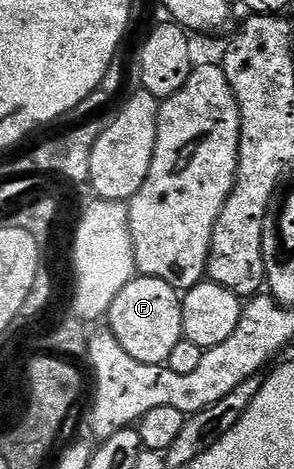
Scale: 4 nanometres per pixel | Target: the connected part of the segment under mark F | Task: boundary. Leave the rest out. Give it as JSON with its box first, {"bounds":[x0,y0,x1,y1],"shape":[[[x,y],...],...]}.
{"bounds":[106,277,184,366],"shape":[[[133,277],[114,296],[114,304],[110,304],[106,315],[107,329],[138,360],[147,366],[164,366],[167,363],[170,351],[184,337],[182,332],[182,294],[175,290],[166,280],[157,278]]]}

